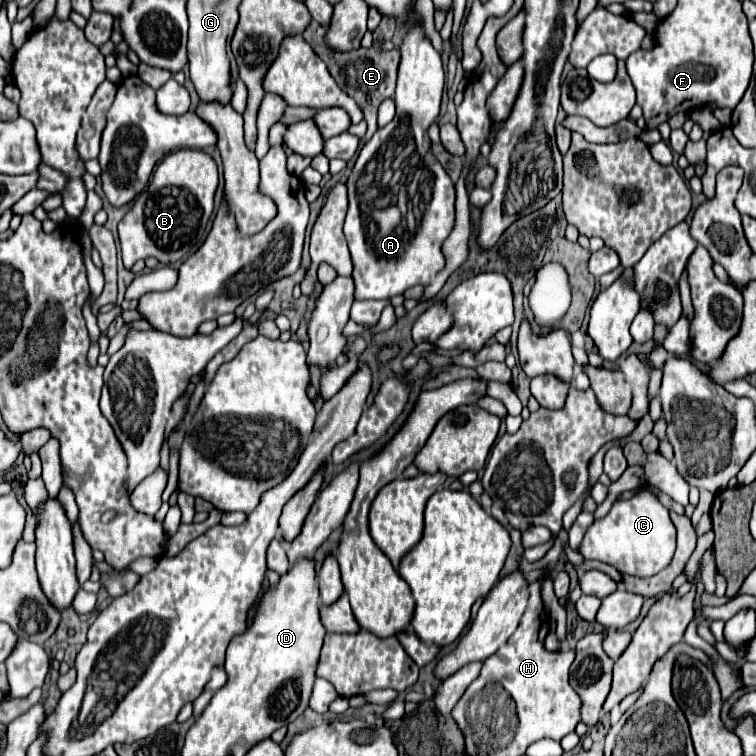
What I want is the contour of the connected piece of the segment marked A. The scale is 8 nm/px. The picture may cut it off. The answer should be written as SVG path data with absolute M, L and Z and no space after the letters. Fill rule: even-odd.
M412 26L404 42L400 46L402 60L398 68L398 86L396 86L396 116L390 124L364 144L358 154L358 160L348 176L348 200L350 208L346 214L344 234L348 240L348 248L354 262L354 284L356 284L356 300L380 300L404 294L408 288L416 284L428 286L434 276L444 270L446 256L442 252L442 244L452 234L456 224L456 190L448 172L440 166L430 150L428 128L436 122L440 114L440 100L444 90L444 70L440 54L432 48L428 40L424 40L424 32L420 26ZM390 210L396 212L396 220L390 220Z

